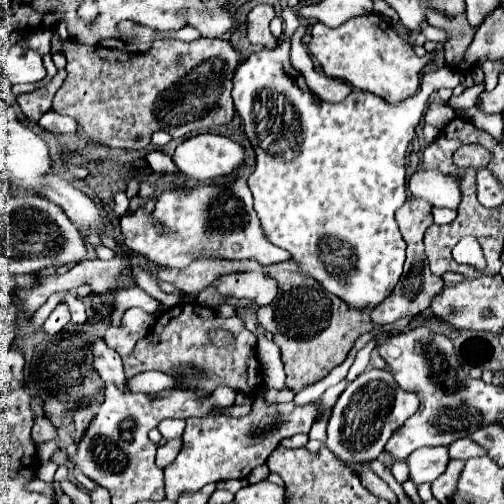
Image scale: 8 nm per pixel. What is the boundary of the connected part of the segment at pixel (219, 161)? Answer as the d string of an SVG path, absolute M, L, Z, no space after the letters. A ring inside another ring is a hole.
M198 134L184 140L172 156L178 172L204 184L218 176L234 174L244 164L244 148L226 136Z

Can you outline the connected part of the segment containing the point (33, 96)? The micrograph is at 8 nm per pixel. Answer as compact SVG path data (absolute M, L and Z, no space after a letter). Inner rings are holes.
M58 70L58 74L52 78L52 82L48 86L42 86L42 88L30 92L30 94L22 94L22 96L16 98L18 104L20 104L20 108L22 108L22 112L24 112L24 116L30 122L38 124L40 122L40 116L44 116L46 110L50 110L52 96L62 86L64 78L66 78L66 72L64 70Z

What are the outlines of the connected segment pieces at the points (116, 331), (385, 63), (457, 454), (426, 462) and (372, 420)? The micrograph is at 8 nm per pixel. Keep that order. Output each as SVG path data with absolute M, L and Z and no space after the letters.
M130 308L124 312L120 326L110 326L104 334L108 348L116 350L120 356L132 352L136 342L144 338L154 324L154 318L140 308Z
M374 12L354 16L338 28L328 28L326 24L316 22L310 28L310 34L312 44L308 50L318 60L326 76L348 82L358 90L372 92L390 104L412 96L420 88L420 70L434 56L434 52L430 52L424 58L418 58L414 48L396 34L394 26Z
M460 438L456 442L452 442L448 446L448 452L450 452L450 458L460 458L460 460L468 460L470 456L484 456L484 448L478 448L478 444L474 444L472 440L468 438Z
M446 446L420 448L420 450L412 452L404 462L410 470L410 480L416 486L420 486L424 482L432 482L446 470L448 452L446 452Z
M370 368L346 386L328 420L328 434L324 446L344 464L372 462L380 456L392 436L392 428L400 428L418 402L414 392L404 392L392 378L390 370Z

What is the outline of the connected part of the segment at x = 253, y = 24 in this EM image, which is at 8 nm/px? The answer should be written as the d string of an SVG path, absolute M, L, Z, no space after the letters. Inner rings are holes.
M258 4L250 10L250 14L246 18L246 26L248 26L248 40L252 44L264 46L264 48L278 46L278 38L274 38L270 28L268 28L268 24L274 16L276 16L276 12L270 4Z

